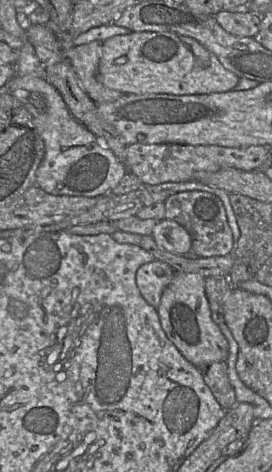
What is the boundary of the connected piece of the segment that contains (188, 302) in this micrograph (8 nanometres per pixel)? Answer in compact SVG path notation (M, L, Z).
M175 272L170 284L164 289L161 300L156 308L161 327L168 339L177 350L197 368L214 362L226 362L229 354L229 345L222 334L220 327L211 319L211 311L205 294L205 278L196 273Z

